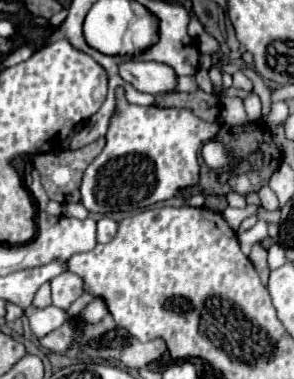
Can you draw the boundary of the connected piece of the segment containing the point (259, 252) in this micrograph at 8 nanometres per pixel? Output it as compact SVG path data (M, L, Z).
M254 243L254 245L252 245L252 251L250 251L250 261L252 261L254 269L258 271L258 275L260 275L262 283L266 283L270 269L268 269L268 263L266 263L266 249L264 249L260 243Z

